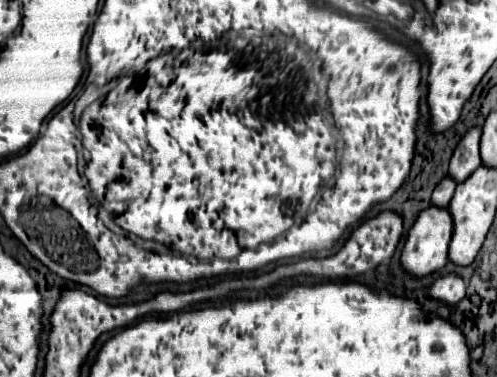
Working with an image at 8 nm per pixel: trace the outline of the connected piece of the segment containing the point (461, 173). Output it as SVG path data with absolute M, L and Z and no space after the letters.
M471 128L453 152L451 166L449 166L449 176L453 176L453 180L457 184L465 182L481 166L479 136L481 136L481 128Z

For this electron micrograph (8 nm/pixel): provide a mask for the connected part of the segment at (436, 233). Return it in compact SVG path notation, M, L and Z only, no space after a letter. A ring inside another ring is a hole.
M435 206L423 210L407 234L405 246L401 250L401 268L413 278L423 278L433 272L439 272L447 264L447 248L451 232L453 232L453 220L447 210L439 210Z

